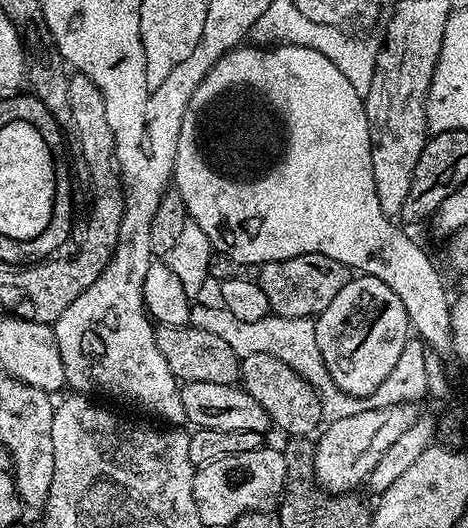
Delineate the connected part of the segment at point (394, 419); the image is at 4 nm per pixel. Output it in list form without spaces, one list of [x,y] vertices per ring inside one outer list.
[[[412,401],[399,403],[378,410],[360,411],[347,419],[330,421],[320,430],[313,447],[313,475],[317,484],[327,493],[347,493],[356,490],[357,484],[364,482],[369,473],[383,459],[383,451],[415,423],[419,416],[418,406]]]

